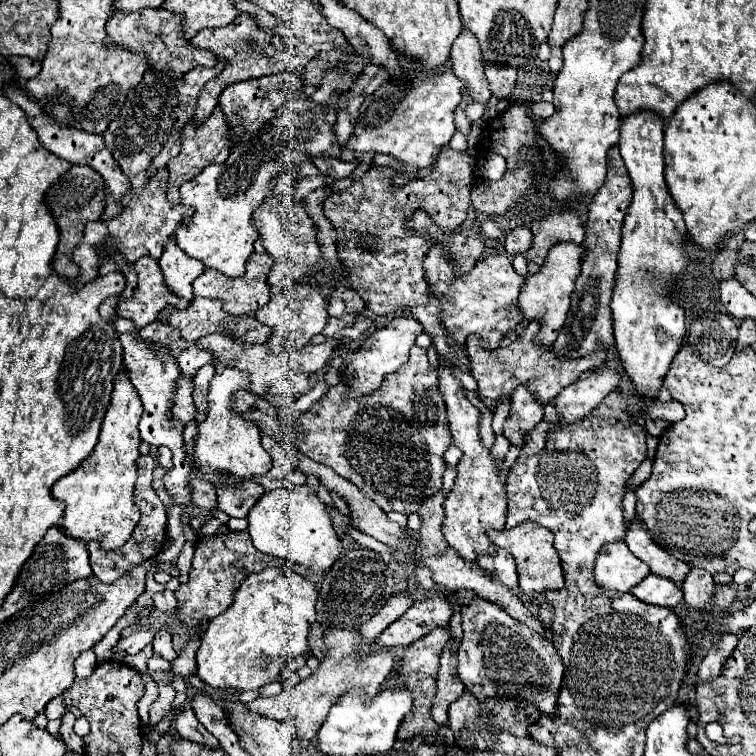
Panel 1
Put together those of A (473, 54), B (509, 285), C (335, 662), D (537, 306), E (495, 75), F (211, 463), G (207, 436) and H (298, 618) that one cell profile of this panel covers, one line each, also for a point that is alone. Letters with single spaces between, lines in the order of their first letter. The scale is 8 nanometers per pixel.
A
B
C
D
E
F G
H

